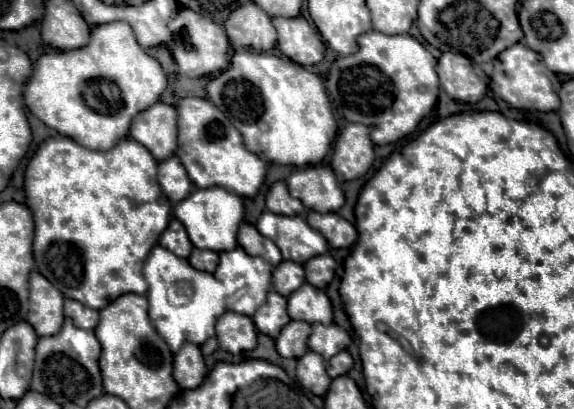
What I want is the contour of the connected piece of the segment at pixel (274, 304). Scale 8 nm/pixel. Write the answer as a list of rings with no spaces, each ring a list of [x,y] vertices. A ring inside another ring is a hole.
[[[270,291],[266,297],[266,303],[256,309],[252,319],[260,333],[276,339],[280,329],[290,321],[290,315],[286,311],[286,297],[282,297],[276,291]]]

